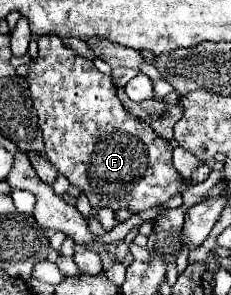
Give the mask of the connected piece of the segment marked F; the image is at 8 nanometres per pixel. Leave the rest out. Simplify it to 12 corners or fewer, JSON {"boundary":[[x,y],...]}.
{"boundary":[[37,39],[47,159],[91,207],[131,213],[185,183],[111,75]]}

